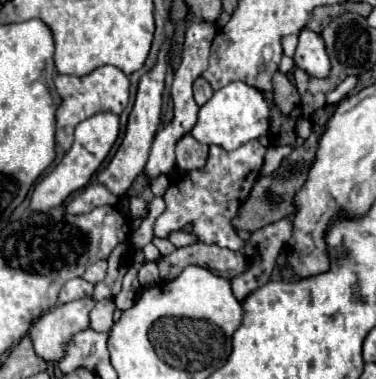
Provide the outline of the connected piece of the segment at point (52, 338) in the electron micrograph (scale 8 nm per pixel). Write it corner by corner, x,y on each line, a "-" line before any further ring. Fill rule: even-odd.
86,297
58,305
56,309
46,311
42,317
38,317
28,333
36,355
44,361
60,361
60,357
64,355
64,341
68,341
72,333
88,327
88,313
92,307
94,301

